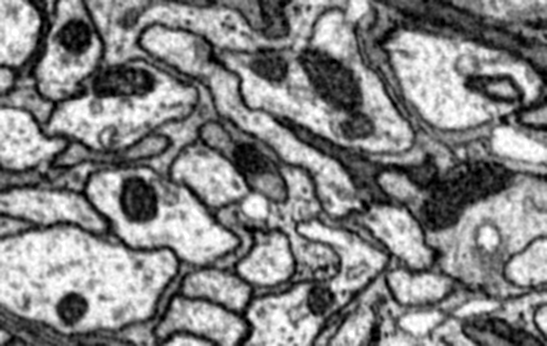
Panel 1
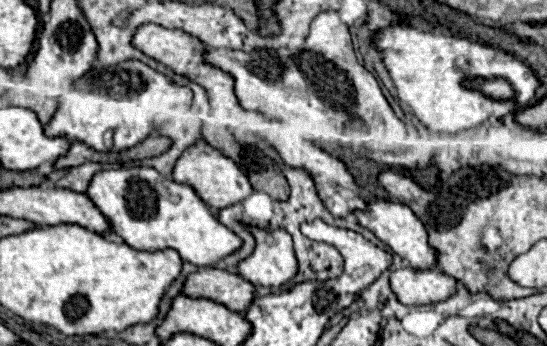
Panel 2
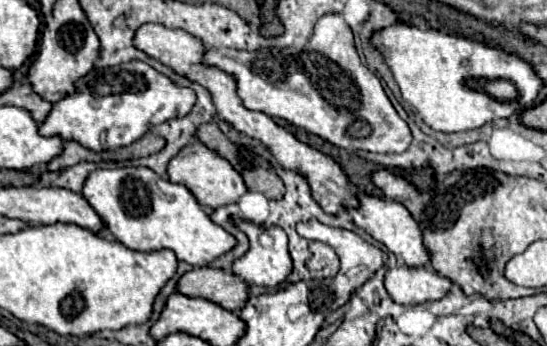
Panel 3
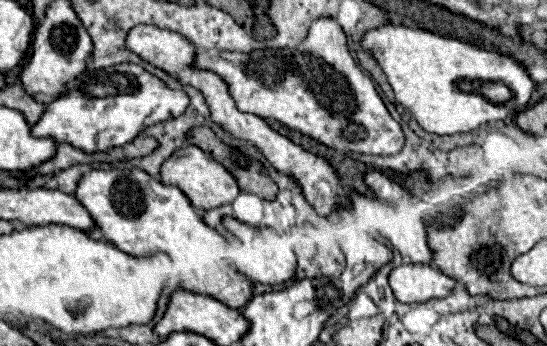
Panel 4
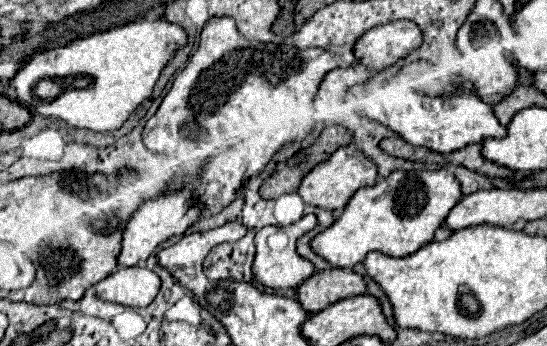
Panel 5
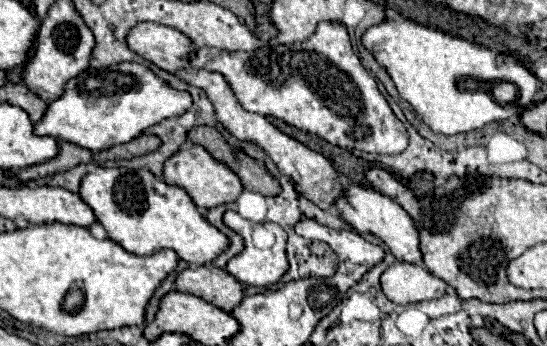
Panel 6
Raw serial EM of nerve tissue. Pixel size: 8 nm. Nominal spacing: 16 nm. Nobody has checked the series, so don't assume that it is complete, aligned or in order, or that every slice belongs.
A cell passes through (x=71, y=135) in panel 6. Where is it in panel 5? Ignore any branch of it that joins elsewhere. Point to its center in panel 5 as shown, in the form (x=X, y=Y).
(x=433, y=109)

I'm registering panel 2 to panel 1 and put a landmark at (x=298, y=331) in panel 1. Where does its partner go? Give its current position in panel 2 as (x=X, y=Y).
(x=302, y=331)

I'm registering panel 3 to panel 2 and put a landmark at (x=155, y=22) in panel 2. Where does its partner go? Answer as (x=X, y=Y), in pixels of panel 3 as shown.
(x=159, y=22)

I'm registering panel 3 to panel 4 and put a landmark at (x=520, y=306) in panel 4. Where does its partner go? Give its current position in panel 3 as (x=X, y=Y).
(x=514, y=308)

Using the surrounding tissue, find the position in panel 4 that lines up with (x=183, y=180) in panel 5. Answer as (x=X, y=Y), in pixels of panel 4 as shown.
(x=351, y=181)

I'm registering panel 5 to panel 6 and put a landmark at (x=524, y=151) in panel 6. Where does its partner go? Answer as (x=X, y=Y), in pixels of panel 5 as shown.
(x=27, y=149)

